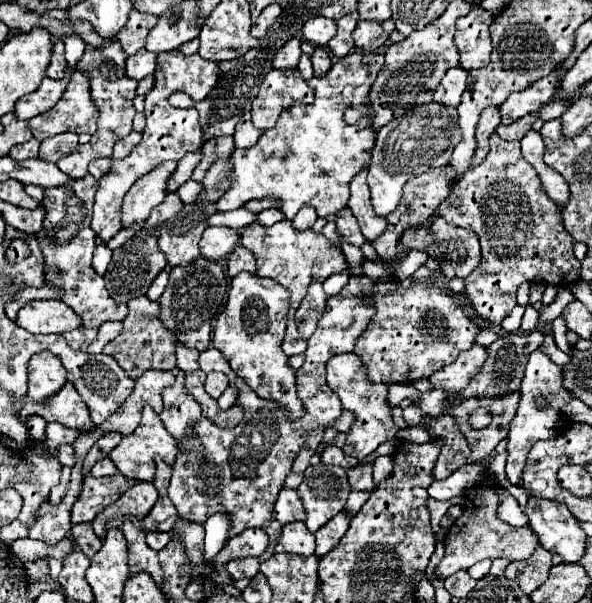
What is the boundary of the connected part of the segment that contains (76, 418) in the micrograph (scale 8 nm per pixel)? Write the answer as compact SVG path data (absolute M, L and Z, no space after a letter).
M66 382L62 386L62 390L54 398L46 400L44 404L30 402L28 398L24 398L24 408L20 410L22 420L26 420L26 414L38 414L44 420L56 420L56 422L70 426L82 434L92 432L96 428L88 414L84 400L80 398L80 394L76 392L76 388L70 382Z

